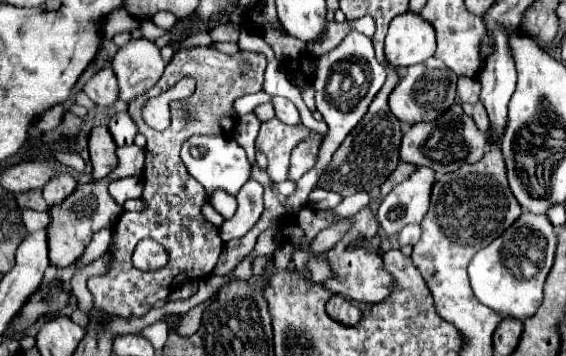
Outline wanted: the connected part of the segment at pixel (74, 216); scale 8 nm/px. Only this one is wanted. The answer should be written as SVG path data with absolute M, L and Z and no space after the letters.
M104 178L98 182L78 186L74 190L74 194L68 196L68 200L64 200L62 206L50 210L50 216L52 216L52 224L48 226L50 266L54 266L58 270L72 266L84 254L84 248L90 244L90 238L94 232L98 232L100 228L114 228L116 226L116 220L120 218L120 214L124 210L108 194L108 184L110 184L110 180Z

